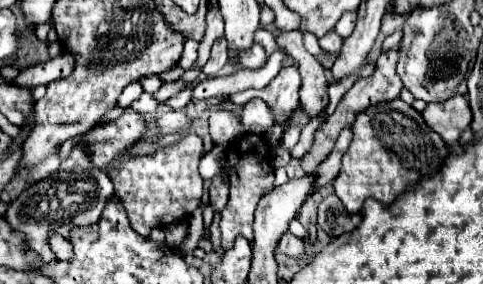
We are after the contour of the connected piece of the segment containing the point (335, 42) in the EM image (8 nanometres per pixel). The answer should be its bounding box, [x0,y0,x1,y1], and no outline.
[319,31,343,55]

